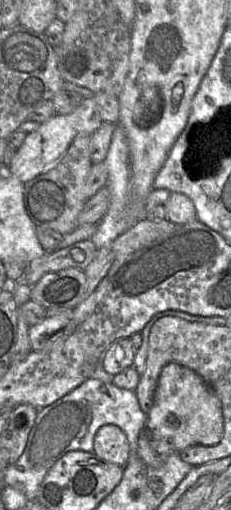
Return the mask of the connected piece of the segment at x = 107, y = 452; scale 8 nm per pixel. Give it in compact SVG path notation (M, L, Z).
M114 424L101 426L94 437L93 453L104 462L125 467L130 453L125 432Z

